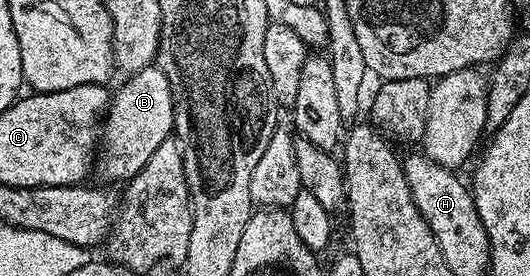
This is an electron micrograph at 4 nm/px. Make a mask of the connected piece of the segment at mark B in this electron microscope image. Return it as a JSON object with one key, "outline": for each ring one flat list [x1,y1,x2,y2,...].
{"outline":[[155,64,148,66,137,74,128,75,124,81,118,90,112,91,111,105,103,118,103,149,95,162,96,173,101,173,109,184,128,183,130,178,141,171,143,164,155,156,155,148,159,148,159,144,163,144,163,140,173,134,173,86,159,67]]}

